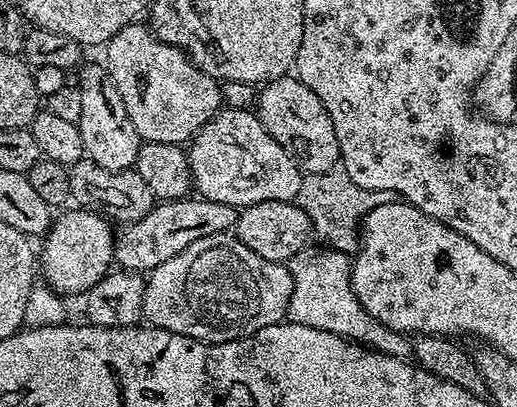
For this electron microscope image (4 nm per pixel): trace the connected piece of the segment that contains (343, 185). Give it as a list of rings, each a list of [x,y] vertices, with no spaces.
[[[338,165],[327,173],[304,174],[296,200],[308,214],[313,235],[320,244],[353,255],[360,247],[360,226],[364,217],[379,205],[394,202],[396,197],[389,190],[360,188],[351,181],[344,167]]]

